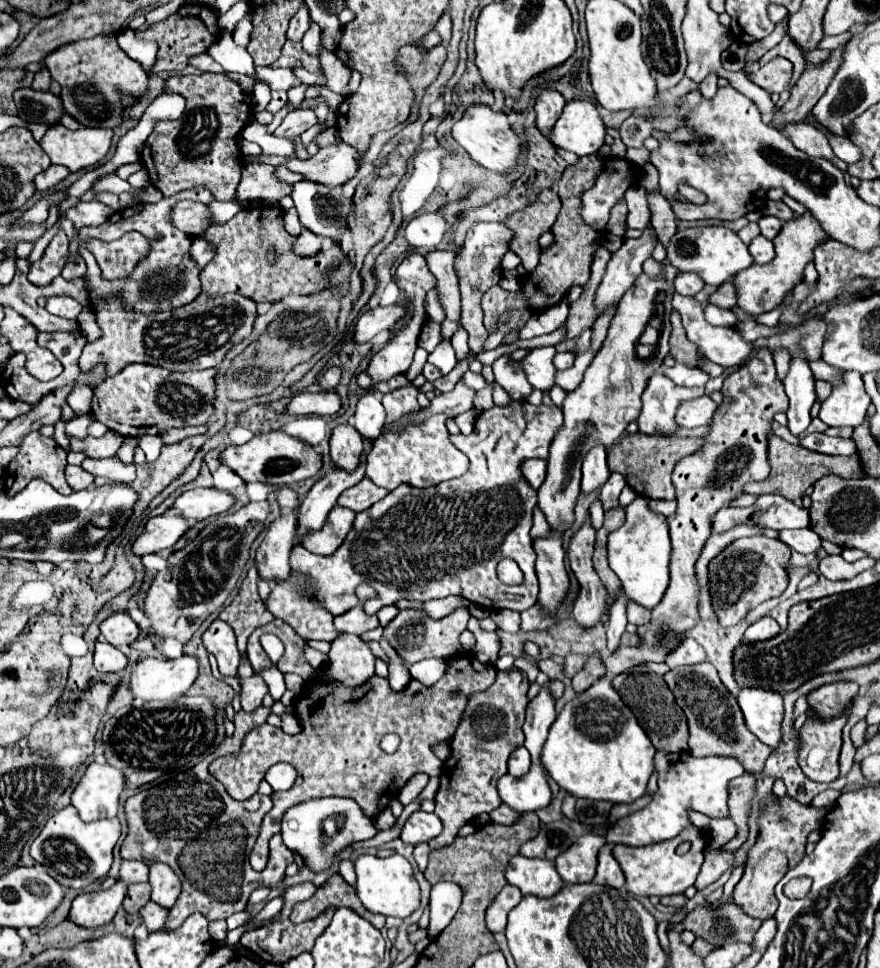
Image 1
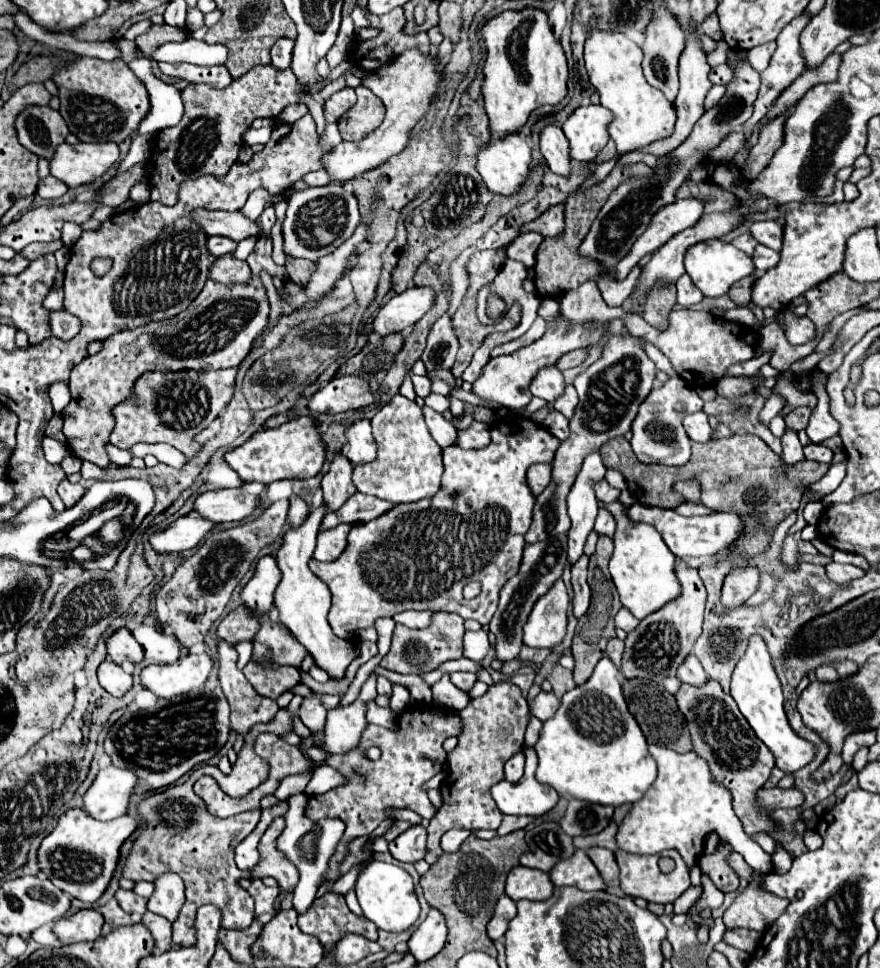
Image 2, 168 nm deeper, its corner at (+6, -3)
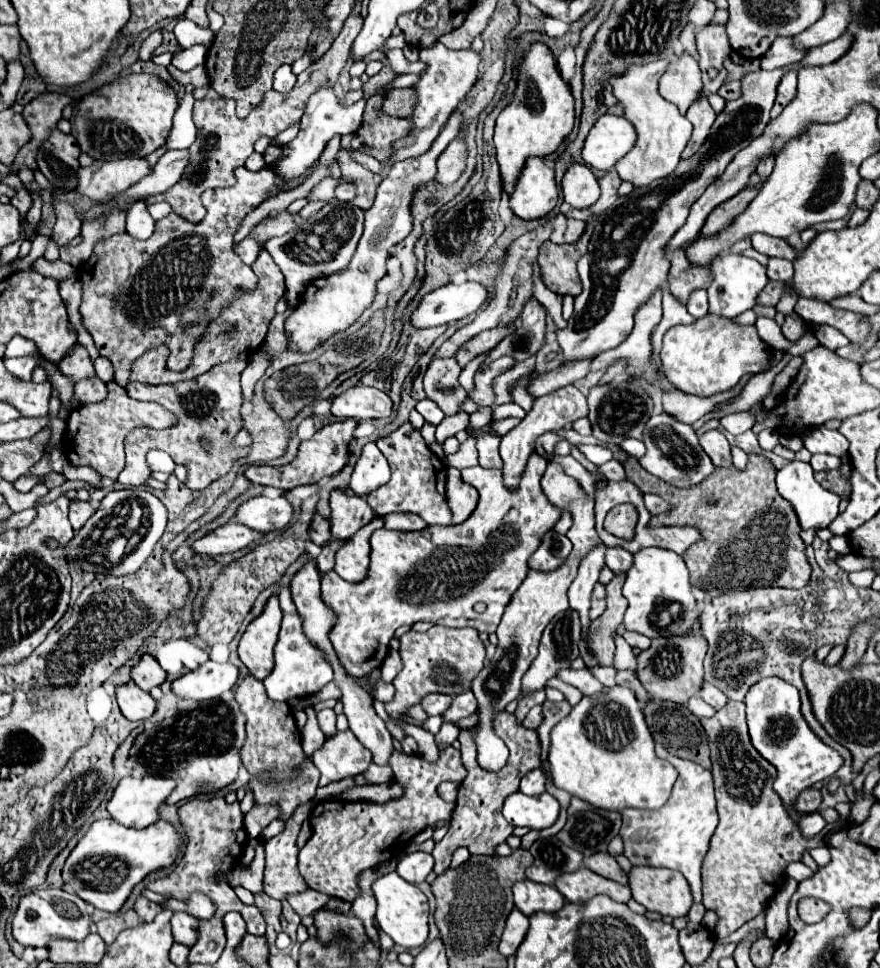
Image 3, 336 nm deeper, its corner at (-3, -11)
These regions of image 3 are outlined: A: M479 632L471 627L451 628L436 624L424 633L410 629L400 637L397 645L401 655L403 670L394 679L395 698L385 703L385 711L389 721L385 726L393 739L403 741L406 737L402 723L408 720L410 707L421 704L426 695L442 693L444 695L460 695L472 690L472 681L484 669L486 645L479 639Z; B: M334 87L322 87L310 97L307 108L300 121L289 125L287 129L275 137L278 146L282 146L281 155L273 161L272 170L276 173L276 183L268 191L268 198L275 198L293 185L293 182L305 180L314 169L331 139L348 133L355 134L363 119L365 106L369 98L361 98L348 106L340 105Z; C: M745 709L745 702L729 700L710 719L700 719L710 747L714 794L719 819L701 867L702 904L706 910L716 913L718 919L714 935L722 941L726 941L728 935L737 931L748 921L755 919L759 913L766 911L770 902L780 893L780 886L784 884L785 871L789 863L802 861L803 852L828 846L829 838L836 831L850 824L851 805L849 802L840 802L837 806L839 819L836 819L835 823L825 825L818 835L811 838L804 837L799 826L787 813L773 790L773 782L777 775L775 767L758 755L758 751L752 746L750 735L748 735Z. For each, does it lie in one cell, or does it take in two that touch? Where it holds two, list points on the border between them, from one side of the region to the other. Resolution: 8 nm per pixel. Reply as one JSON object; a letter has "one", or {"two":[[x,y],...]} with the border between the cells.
{"A":"one","B":{"two":[[299,121],[297,134],[282,146]]},"C":"one"}

